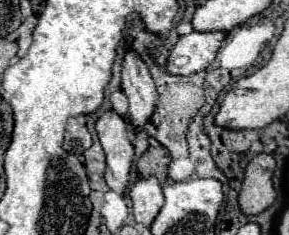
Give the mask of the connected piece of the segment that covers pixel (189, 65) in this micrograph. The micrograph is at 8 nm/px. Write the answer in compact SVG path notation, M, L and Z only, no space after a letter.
M197 32L185 34L177 40L169 54L167 72L189 76L199 70L205 70L213 60L215 54L225 40L225 32Z

